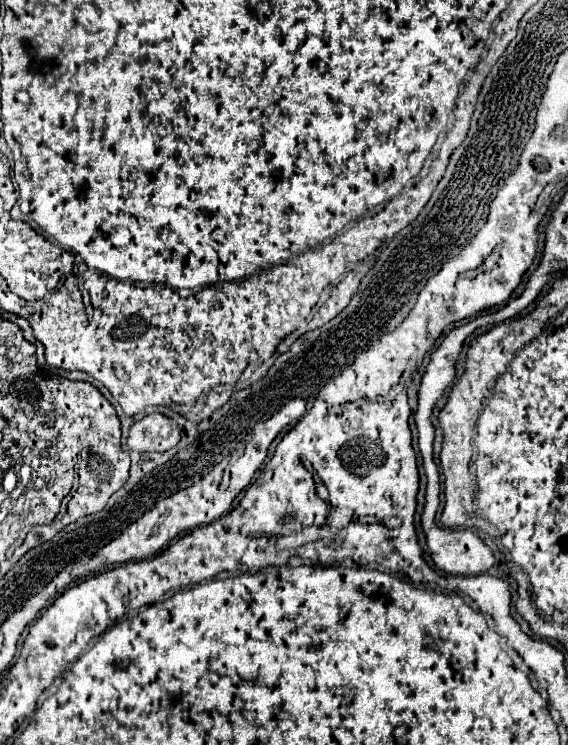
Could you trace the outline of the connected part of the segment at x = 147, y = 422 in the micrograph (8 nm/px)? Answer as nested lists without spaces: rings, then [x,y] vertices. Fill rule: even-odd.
[[[147,414],[129,430],[129,448],[137,452],[165,452],[179,444],[179,426],[163,414]]]

